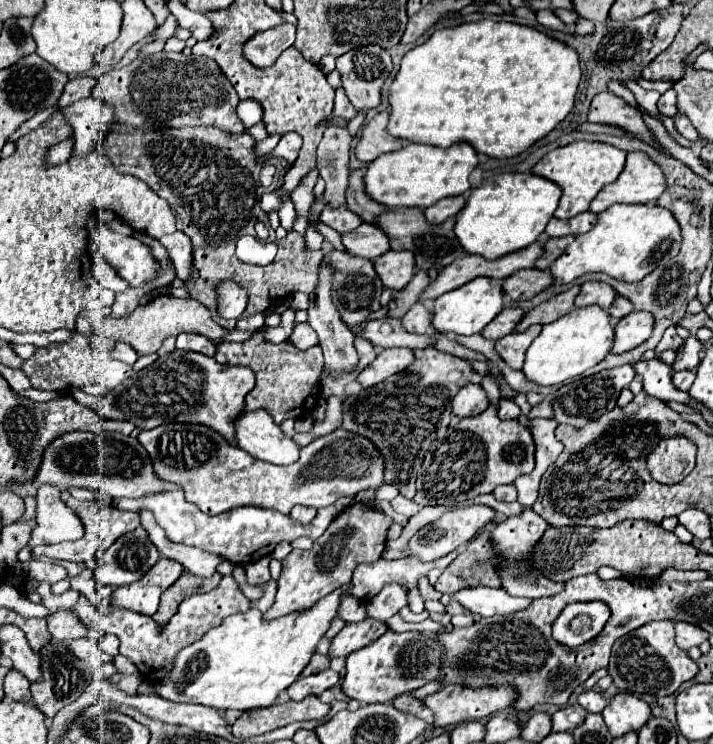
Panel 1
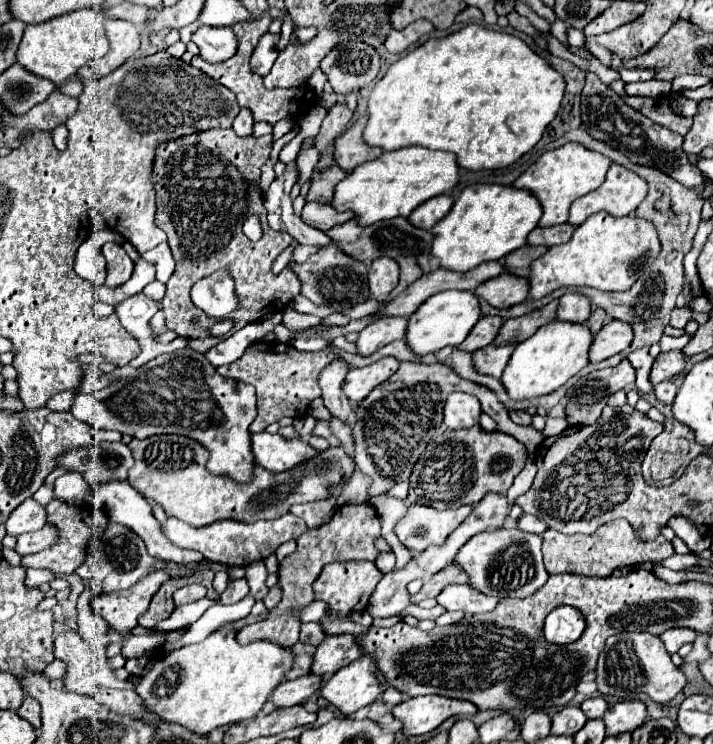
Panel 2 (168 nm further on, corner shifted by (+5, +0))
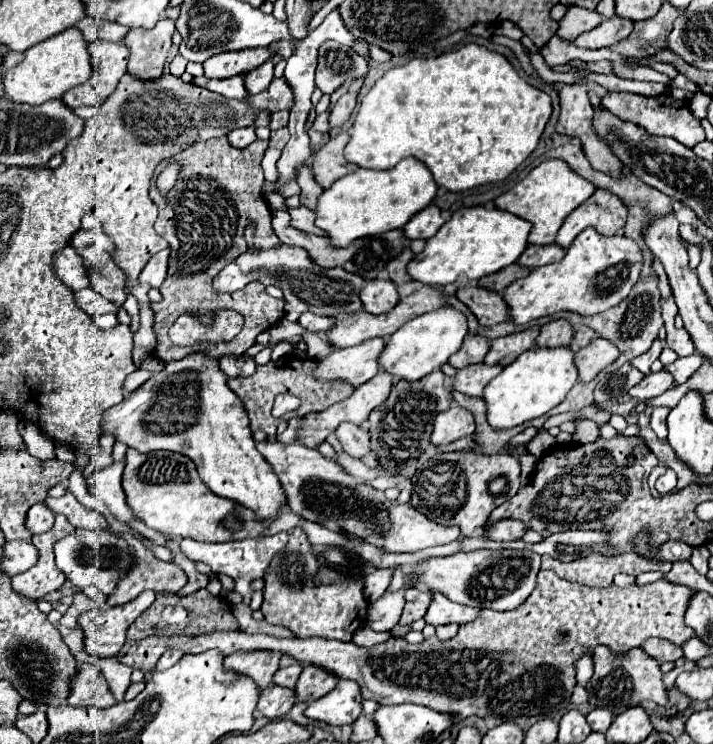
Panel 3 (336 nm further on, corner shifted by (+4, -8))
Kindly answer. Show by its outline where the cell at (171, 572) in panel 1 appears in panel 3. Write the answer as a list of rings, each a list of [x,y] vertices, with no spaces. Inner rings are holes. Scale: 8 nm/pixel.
[[[146,591],[140,593],[134,601],[114,607],[96,607],[78,617],[86,633],[86,649],[96,657],[112,657],[118,655],[126,643],[126,631],[142,615],[142,611],[154,601],[156,593]]]

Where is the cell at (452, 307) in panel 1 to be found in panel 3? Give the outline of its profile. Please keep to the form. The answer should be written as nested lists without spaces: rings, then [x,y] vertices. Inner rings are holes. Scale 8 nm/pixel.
[[[444,305],[440,309],[434,309],[432,313],[414,317],[406,325],[402,325],[396,333],[392,333],[386,341],[386,349],[380,355],[380,365],[384,371],[406,379],[406,381],[416,381],[422,379],[424,375],[440,369],[450,355],[454,355],[460,347],[462,341],[468,333],[468,319],[462,311]]]

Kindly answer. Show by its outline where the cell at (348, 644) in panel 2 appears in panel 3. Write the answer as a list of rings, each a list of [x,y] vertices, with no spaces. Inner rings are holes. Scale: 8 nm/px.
[[[306,665],[298,685],[296,685],[296,693],[298,693],[298,701],[306,701],[310,703],[312,699],[320,699],[322,695],[330,693],[338,683],[338,677],[334,673],[330,673],[324,667],[316,667],[316,665]]]

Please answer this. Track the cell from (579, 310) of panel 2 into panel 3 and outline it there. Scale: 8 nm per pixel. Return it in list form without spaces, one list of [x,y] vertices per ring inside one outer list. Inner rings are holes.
[[[554,319],[546,325],[542,325],[542,331],[536,339],[536,345],[540,347],[558,347],[558,345],[570,345],[574,339],[572,323],[566,319]]]

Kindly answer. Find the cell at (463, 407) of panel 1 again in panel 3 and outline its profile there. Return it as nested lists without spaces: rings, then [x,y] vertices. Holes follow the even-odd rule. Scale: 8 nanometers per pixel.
[[[450,407],[448,411],[438,413],[434,421],[434,431],[432,431],[432,443],[436,445],[448,445],[460,437],[468,437],[476,431],[474,417],[468,409],[464,407]]]

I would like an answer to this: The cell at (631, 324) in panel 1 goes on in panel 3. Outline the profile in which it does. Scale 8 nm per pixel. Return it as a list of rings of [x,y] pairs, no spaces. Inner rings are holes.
[[[602,337],[592,339],[588,347],[578,349],[576,365],[578,365],[580,381],[584,383],[592,381],[606,365],[612,365],[618,359],[618,353],[620,353],[618,347]]]

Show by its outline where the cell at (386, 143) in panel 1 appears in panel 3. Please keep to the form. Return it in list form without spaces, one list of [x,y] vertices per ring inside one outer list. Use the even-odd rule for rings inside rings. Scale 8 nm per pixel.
[[[342,131],[336,137],[332,137],[322,149],[318,149],[318,153],[314,155],[312,173],[314,173],[316,181],[324,189],[328,189],[340,177],[344,177],[344,175],[354,173],[356,169],[360,169],[358,165],[346,161],[346,157],[344,157],[346,141],[350,141],[350,135],[346,131]]]

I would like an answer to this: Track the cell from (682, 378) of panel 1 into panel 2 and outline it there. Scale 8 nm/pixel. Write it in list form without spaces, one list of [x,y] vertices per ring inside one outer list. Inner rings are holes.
[[[663,381],[663,383],[657,383],[653,387],[653,395],[663,401],[665,405],[671,405],[673,399],[675,399],[675,393],[677,393],[677,383],[671,383],[671,381]]]

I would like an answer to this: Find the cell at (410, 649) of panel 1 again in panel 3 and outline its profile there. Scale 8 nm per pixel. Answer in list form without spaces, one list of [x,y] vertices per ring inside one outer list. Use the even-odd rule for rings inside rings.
[[[340,679],[338,685],[326,695],[316,699],[304,711],[306,717],[324,721],[328,725],[348,725],[362,713],[362,693],[360,685],[352,679]]]

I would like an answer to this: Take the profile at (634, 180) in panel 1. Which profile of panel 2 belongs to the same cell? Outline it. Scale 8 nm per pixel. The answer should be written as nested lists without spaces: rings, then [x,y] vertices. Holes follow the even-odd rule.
[[[611,165],[605,177],[605,183],[591,191],[585,197],[579,197],[569,211],[569,223],[579,227],[589,215],[605,211],[613,217],[633,215],[633,211],[639,207],[639,203],[647,195],[645,181],[635,175],[633,171]]]

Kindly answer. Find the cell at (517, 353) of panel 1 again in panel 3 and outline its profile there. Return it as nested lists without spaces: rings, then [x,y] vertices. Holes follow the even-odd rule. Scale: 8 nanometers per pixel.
[[[478,363],[478,365],[468,365],[466,369],[460,369],[456,373],[454,379],[454,389],[458,389],[464,395],[474,395],[474,397],[482,397],[486,385],[502,371],[502,365],[486,365],[486,363]]]

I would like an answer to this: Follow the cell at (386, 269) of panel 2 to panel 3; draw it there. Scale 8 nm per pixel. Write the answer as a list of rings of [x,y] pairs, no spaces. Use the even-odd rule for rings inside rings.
[[[370,279],[366,281],[360,299],[368,313],[380,315],[380,313],[388,313],[398,303],[400,297],[396,285],[390,279]]]

